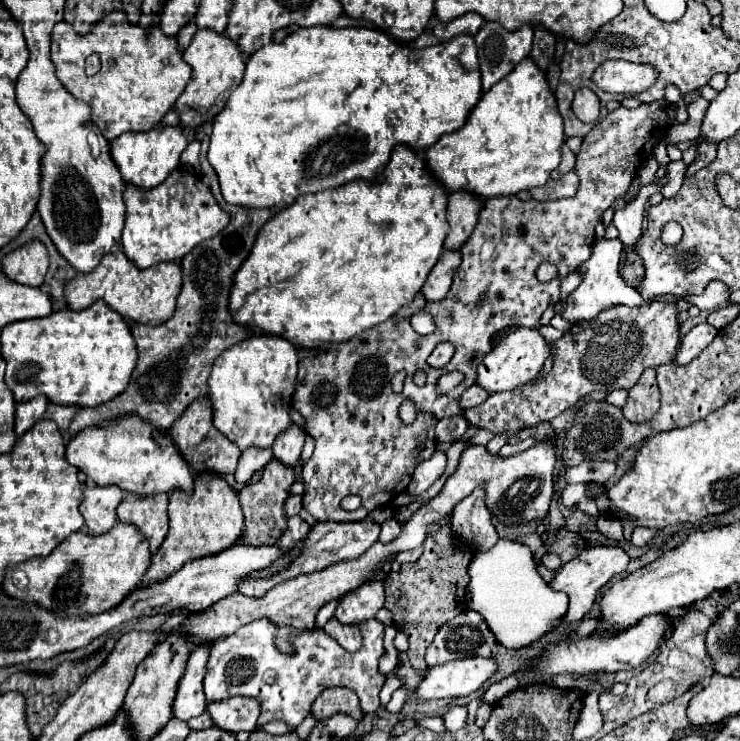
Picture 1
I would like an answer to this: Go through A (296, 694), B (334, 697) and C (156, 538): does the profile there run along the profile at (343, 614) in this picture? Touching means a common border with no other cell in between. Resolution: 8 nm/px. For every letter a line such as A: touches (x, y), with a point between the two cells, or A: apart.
A: touches (366, 621)
B: apart
C: apart

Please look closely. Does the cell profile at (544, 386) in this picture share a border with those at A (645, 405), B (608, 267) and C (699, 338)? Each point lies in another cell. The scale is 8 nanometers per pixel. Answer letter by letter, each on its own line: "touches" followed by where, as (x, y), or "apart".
A: touches (639, 376)
B: touches (607, 309)
C: touches (678, 350)

